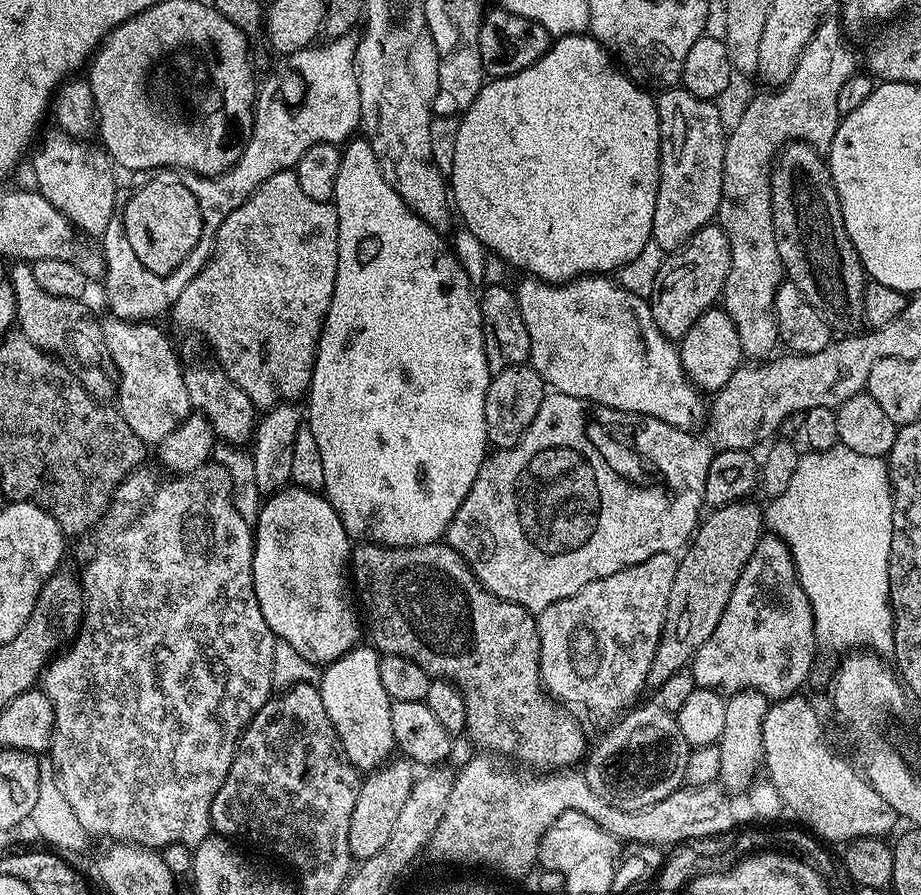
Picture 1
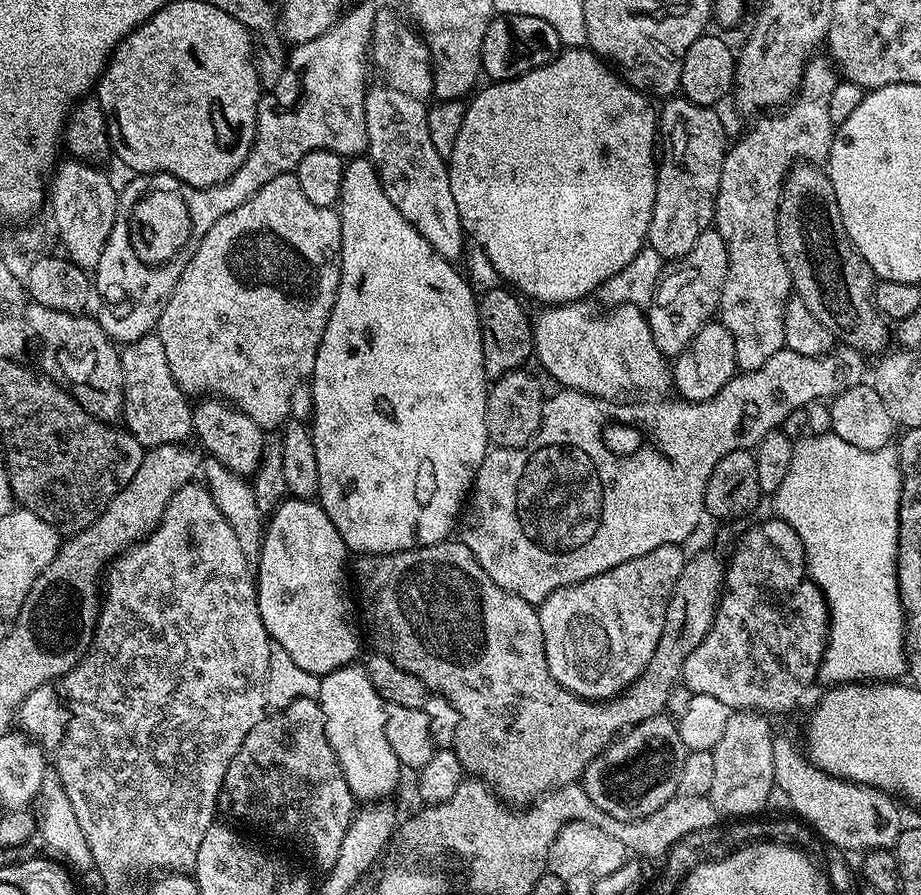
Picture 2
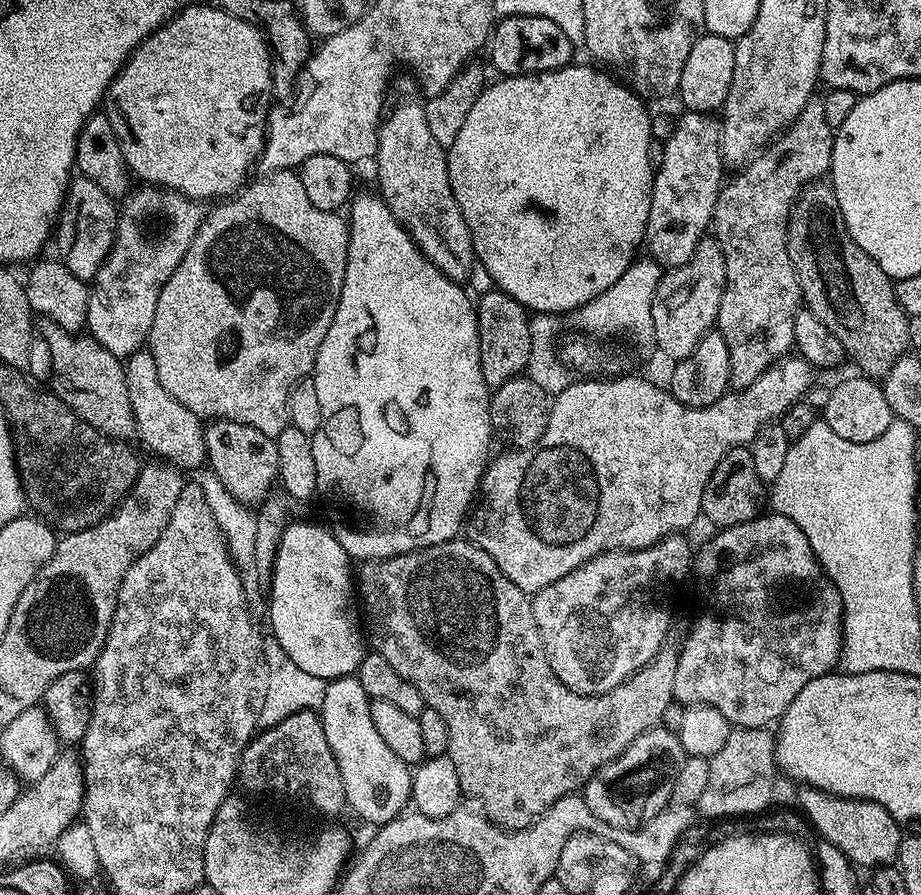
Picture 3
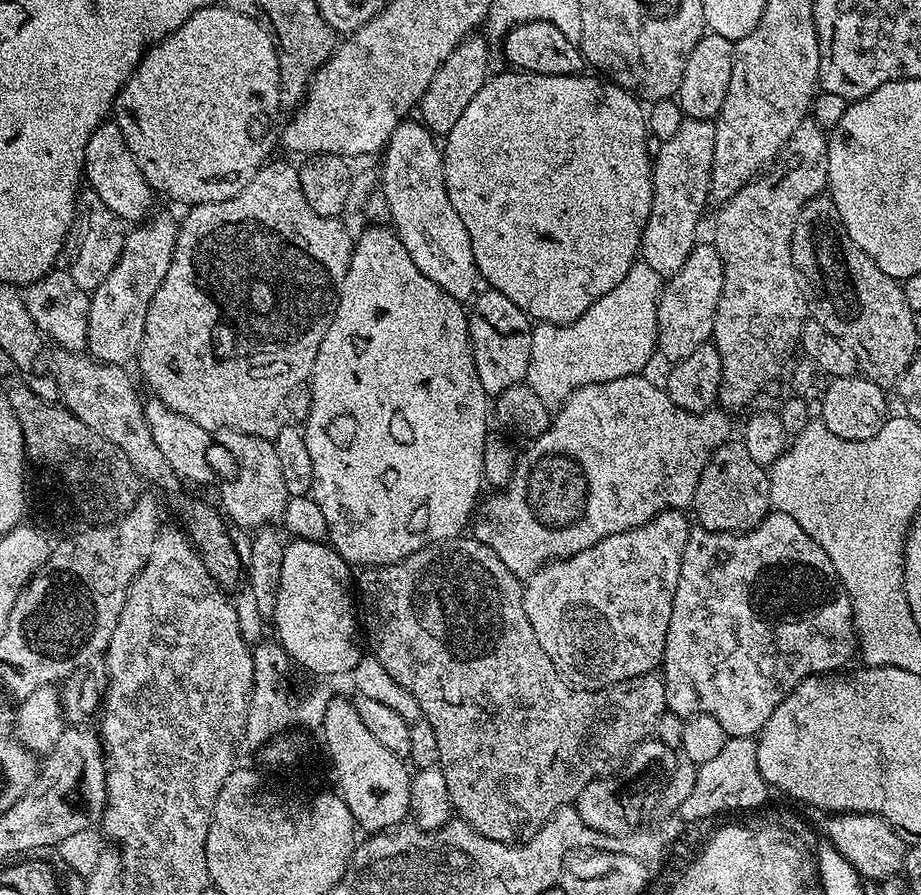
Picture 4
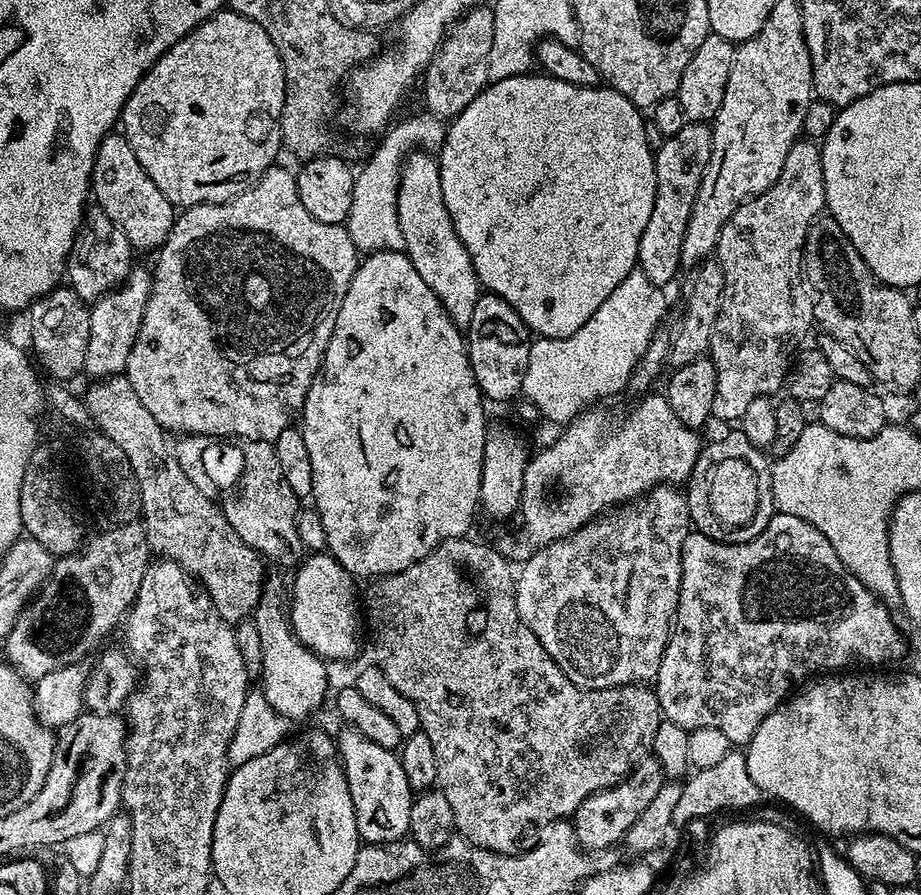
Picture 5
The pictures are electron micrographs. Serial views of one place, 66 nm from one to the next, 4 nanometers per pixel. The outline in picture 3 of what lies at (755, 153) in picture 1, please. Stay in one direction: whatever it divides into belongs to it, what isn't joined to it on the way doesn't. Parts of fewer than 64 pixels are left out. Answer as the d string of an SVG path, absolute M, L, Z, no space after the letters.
M810 99L796 121L743 165L737 171L740 173L733 180L731 177L718 194L710 228L726 258L726 286L722 306L718 306L716 328L730 352L730 384L733 389L750 386L754 378L762 378L768 367L793 351L794 318L801 311L802 297L788 253L788 215L803 188L831 173L833 135L834 129L826 122L826 114L822 111L822 99Z

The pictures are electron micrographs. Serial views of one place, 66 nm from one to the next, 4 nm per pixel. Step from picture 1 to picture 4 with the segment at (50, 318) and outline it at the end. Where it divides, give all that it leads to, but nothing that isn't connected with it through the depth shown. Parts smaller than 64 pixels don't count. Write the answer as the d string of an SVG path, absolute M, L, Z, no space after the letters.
M56 350L52 356L52 376L56 379L57 390L60 391L59 403L70 409L79 420L86 422L90 430L102 434L102 438L110 438L110 442L118 445L122 454L130 458L130 466L134 466L136 473L147 483L149 480L154 487L161 488L164 492L176 492L182 487L182 481L170 466L170 462L166 462L162 450L158 450L158 446L154 443L154 437L150 434L150 426L146 422L142 396L136 393L137 381L134 376L134 381L132 381L132 376L128 371L127 367L118 364L104 364L101 360L93 360L91 356L80 350Z

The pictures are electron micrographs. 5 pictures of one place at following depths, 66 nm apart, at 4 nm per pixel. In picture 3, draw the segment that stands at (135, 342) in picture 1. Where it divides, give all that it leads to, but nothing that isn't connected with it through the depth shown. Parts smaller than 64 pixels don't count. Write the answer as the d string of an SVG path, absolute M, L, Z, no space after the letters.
M141 350L127 357L124 373L126 374L126 390L130 390L130 406L134 410L139 443L144 443L156 455L153 457L175 464L181 470L199 469L206 460L205 425L202 423L201 417L196 416L190 410L186 410L186 406L182 406L182 402L178 402L178 398L174 398L174 394L170 394L170 390L166 390L166 386L162 386L162 382L158 382L158 366L154 366L151 352Z

